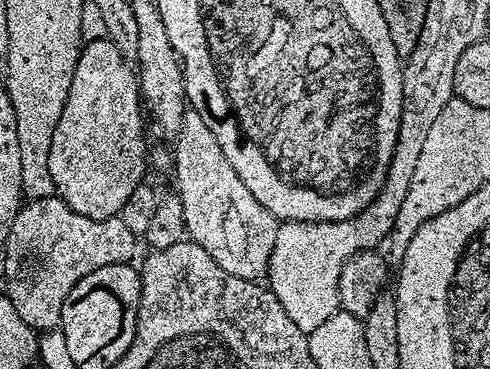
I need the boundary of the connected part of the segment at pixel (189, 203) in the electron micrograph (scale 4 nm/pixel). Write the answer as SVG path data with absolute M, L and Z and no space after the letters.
M186 110L181 127L176 129L177 145L172 145L173 172L177 176L176 195L183 202L183 218L186 232L193 228L188 236L197 248L205 244L201 252L209 248L207 255L213 252L211 259L221 260L219 266L225 264L223 270L229 268L227 274L235 274L235 278L260 281L268 273L271 254L277 237L278 219L260 204L251 190L243 186L243 178L235 174L231 162L227 162L227 154L219 150L219 142L215 142L215 134L207 127L207 122L199 118L199 114Z

